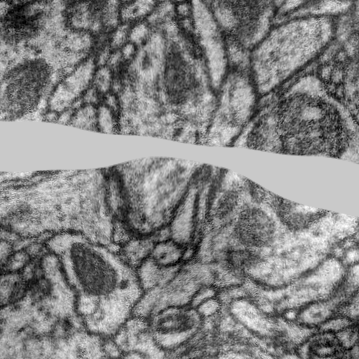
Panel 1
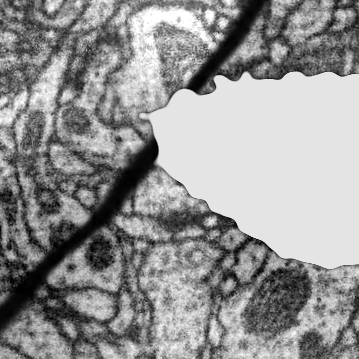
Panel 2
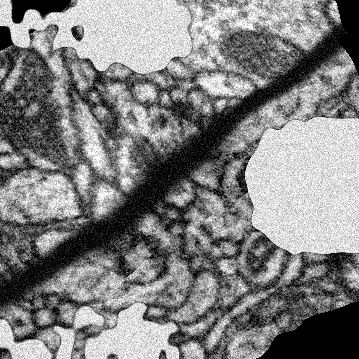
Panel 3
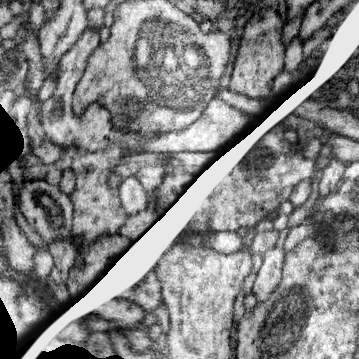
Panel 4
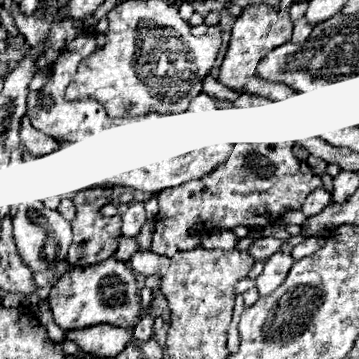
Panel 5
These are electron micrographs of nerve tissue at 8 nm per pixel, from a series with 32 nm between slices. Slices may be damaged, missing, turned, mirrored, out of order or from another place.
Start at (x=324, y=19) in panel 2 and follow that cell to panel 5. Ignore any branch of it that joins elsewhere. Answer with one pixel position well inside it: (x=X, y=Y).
(x=328, y=1)

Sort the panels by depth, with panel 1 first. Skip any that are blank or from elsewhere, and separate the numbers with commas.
1, 3, 4, 5, 2

